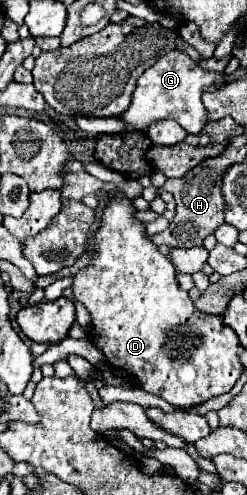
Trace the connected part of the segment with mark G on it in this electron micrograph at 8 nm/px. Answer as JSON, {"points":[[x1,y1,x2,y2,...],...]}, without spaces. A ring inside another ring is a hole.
{"points":[[171,51,167,55,163,55,153,67,149,67,139,79,137,79,137,87,131,99,131,105,123,111,123,115,117,115,127,129,131,131,147,131,149,125,153,125,155,121,163,121,163,119,173,119,177,121,187,133,199,133,207,123,207,109,201,101,201,93,203,89,215,85,225,85,227,83,227,75,225,73,213,73,203,69,197,61,193,61,187,53,183,51]]}

